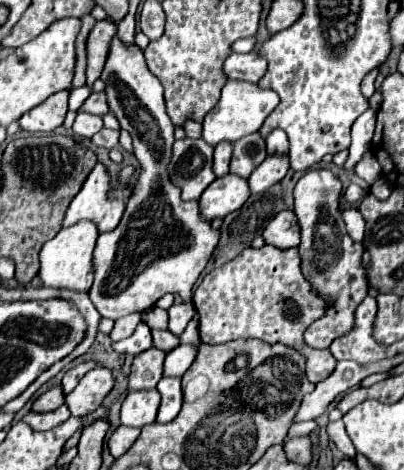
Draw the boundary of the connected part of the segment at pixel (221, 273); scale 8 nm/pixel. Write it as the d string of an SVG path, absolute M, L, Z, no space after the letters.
M265 245L261 249L247 247L241 255L229 261L223 267L213 269L203 277L199 287L193 293L193 305L199 313L199 337L201 343L227 343L233 339L261 339L265 343L285 343L299 351L305 357L305 371L311 383L319 383L331 369L335 367L337 359L331 355L329 349L313 349L303 341L303 331L311 325L319 315L325 311L325 303L311 291L309 283L305 281L301 267L299 267L299 253L297 249L279 249L273 245Z

